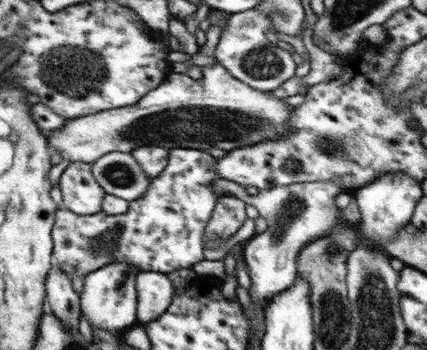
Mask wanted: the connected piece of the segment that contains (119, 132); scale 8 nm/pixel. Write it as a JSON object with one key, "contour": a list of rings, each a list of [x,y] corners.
{"contour":[[[215,62],[203,67],[200,80],[190,78],[186,73],[170,72],[162,84],[140,100],[133,107],[123,107],[110,111],[98,112],[94,115],[67,119],[65,125],[50,131],[54,150],[58,150],[64,160],[70,162],[93,163],[110,152],[132,152],[135,148],[158,146],[167,149],[195,148],[208,150],[222,148],[232,151],[258,144],[263,140],[274,140],[290,134],[290,120],[296,108],[286,105],[284,98],[273,96],[271,92],[262,92],[234,78],[220,63]]]}

